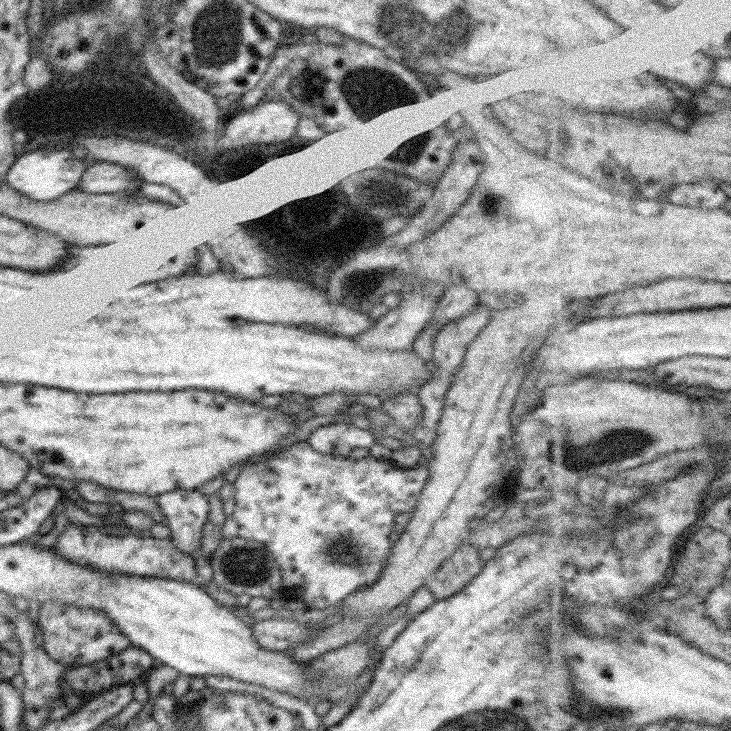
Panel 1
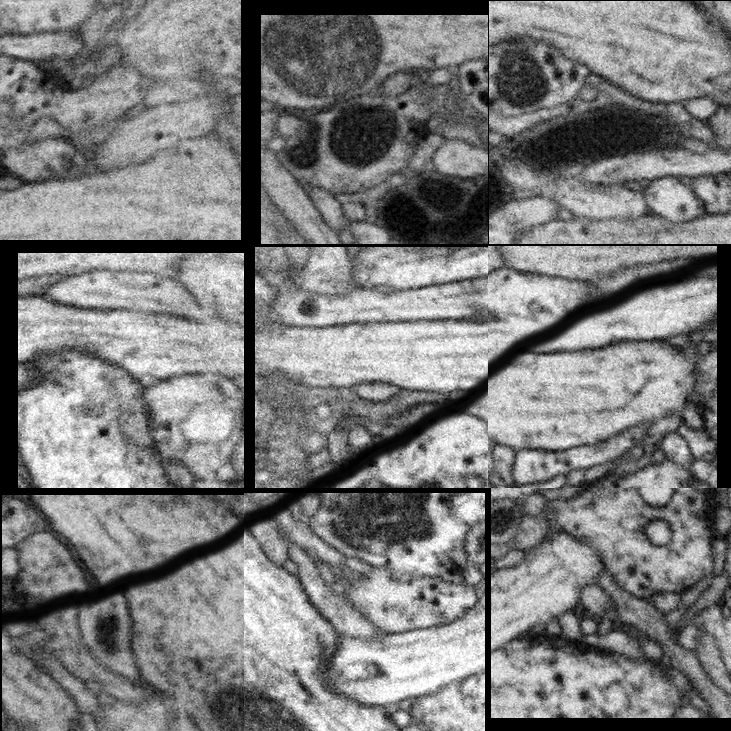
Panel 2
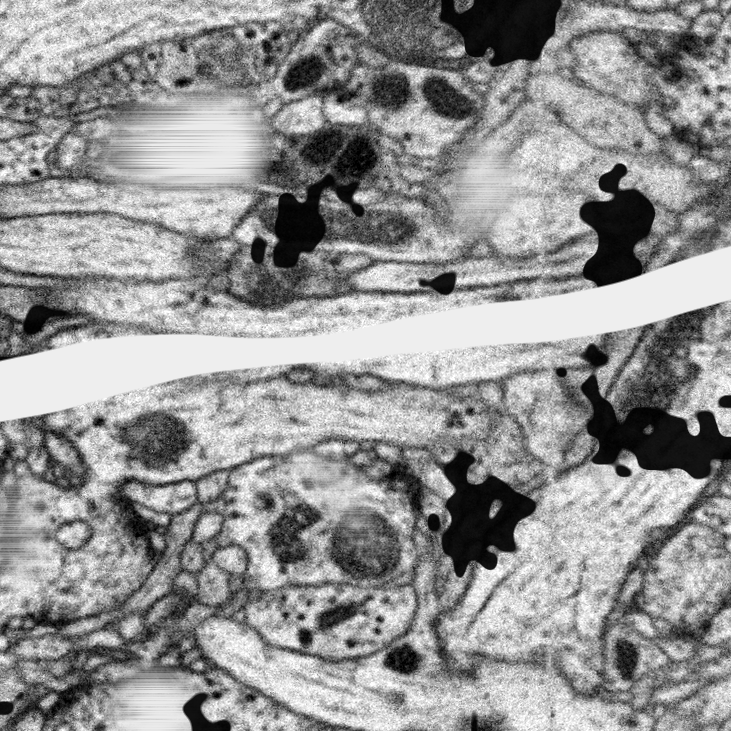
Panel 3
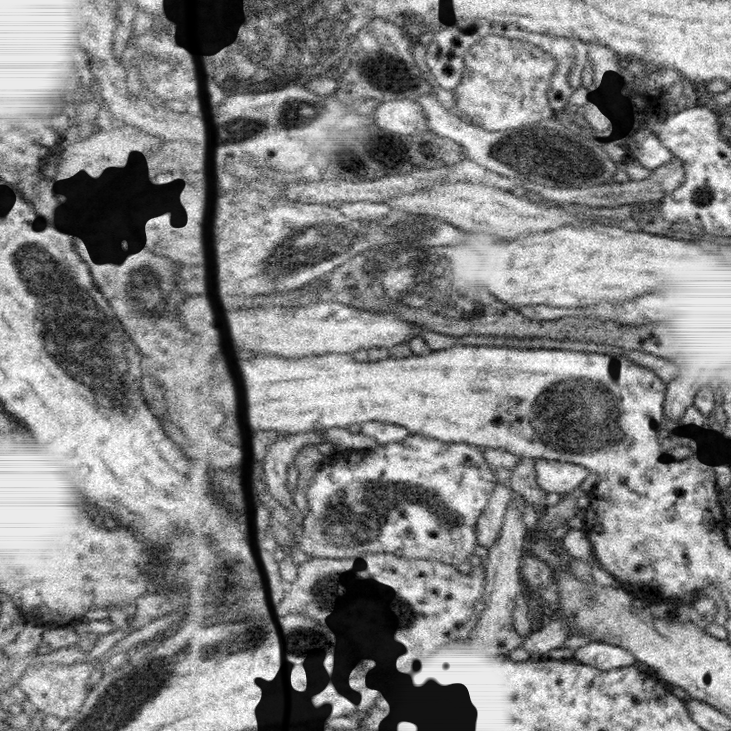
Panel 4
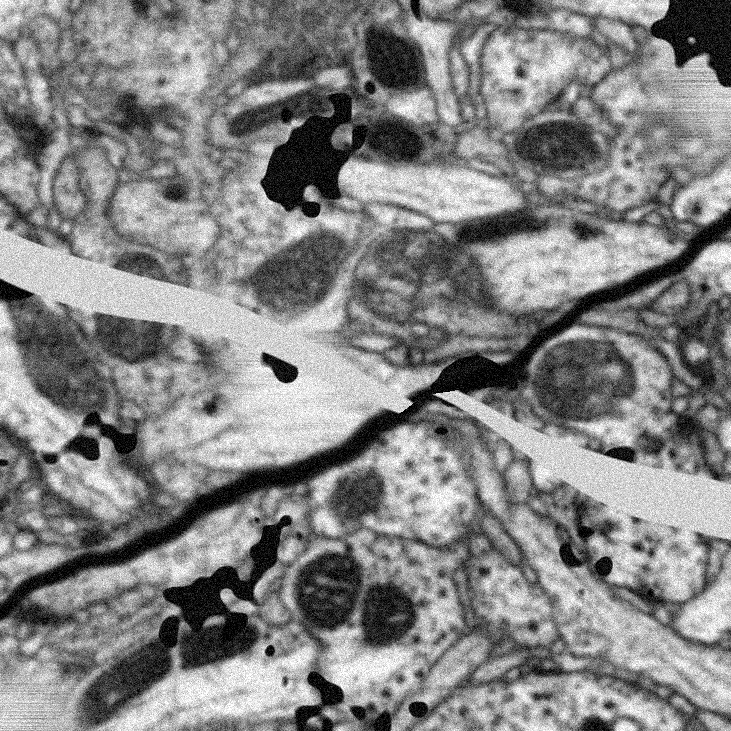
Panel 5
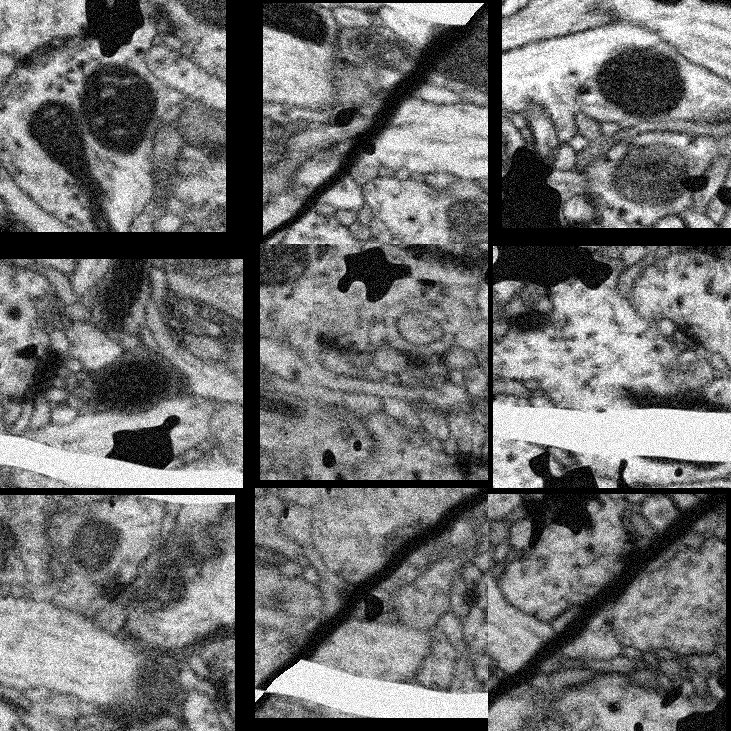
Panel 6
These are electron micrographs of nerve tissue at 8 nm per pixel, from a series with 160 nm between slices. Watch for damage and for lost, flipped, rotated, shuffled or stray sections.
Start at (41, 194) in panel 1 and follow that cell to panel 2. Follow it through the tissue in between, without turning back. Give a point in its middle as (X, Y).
(670, 199)

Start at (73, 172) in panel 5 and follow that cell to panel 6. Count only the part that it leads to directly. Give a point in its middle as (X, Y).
(438, 671)

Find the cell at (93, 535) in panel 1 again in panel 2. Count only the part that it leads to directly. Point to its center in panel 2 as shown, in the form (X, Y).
(611, 515)

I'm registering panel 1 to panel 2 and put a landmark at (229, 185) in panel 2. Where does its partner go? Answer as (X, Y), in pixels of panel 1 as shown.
(513, 206)

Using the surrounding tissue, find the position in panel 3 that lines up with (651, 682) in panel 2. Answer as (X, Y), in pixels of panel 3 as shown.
(80, 715)

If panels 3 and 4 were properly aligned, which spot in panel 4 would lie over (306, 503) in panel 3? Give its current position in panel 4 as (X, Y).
(415, 486)

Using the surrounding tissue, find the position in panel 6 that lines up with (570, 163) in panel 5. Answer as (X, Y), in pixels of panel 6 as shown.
(675, 397)

